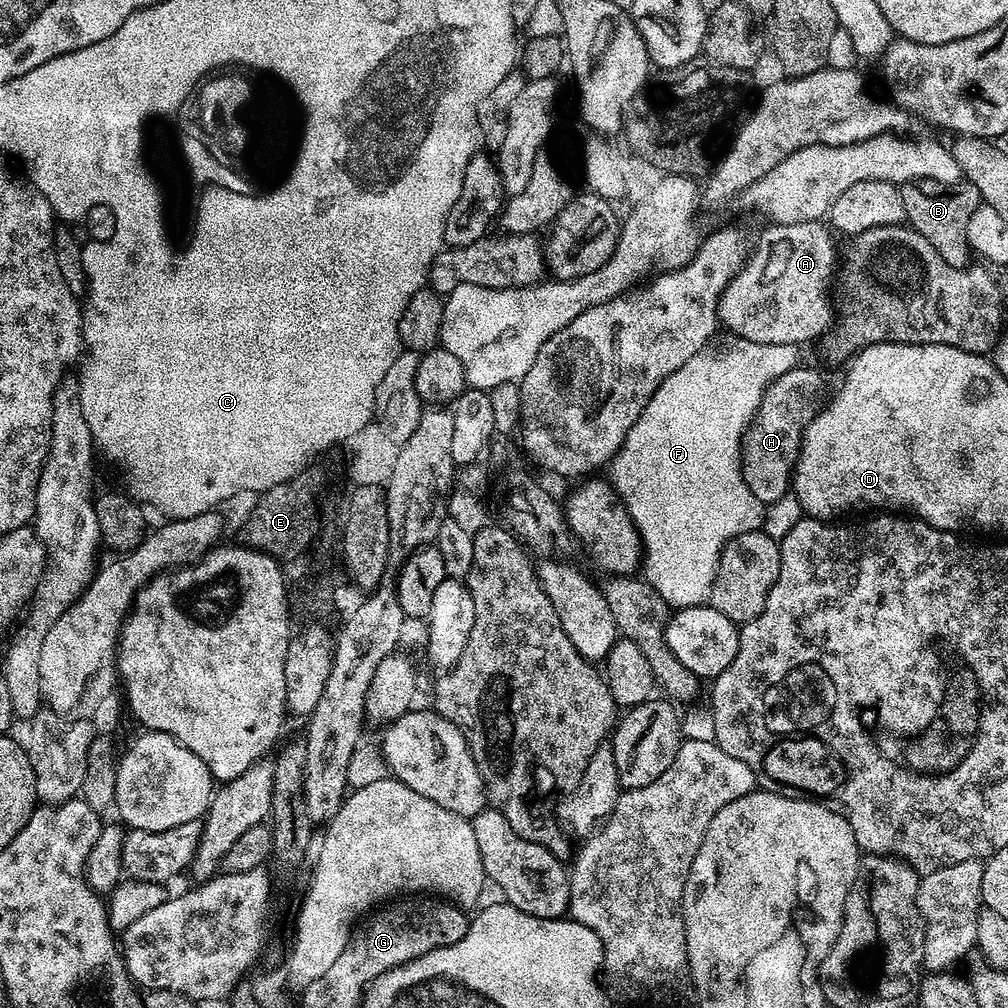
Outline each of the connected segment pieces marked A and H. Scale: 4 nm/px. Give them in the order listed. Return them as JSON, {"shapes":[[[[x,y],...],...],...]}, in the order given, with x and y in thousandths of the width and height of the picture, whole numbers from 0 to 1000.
{"shapes":[[[[812,218],[792,220],[791,222],[763,221],[761,223],[762,227],[760,227],[759,230],[751,236],[751,238],[748,238],[744,249],[741,251],[738,261],[734,263],[734,269],[722,279],[722,283],[718,285],[718,290],[714,293],[714,299],[710,305],[710,313],[713,320],[717,322],[717,324],[719,321],[719,323],[727,329],[725,331],[727,334],[736,337],[743,337],[749,341],[788,341],[791,343],[797,343],[801,337],[808,336],[807,338],[809,338],[811,335],[816,334],[817,330],[825,324],[827,320],[827,298],[825,302],[824,296],[821,295],[821,285],[824,284],[825,278],[827,282],[827,271],[831,266],[831,246],[829,250],[829,242],[825,239],[826,231],[822,229],[820,225],[817,227],[817,224],[818,223]]],[[[791,363],[780,367],[780,371],[776,371],[776,375],[769,377],[760,387],[752,407],[738,428],[736,441],[740,482],[744,482],[744,490],[748,490],[752,498],[766,502],[778,491],[783,491],[786,465],[789,464],[794,449],[794,437],[800,423],[804,423],[818,400],[817,377],[810,365]]]]}

